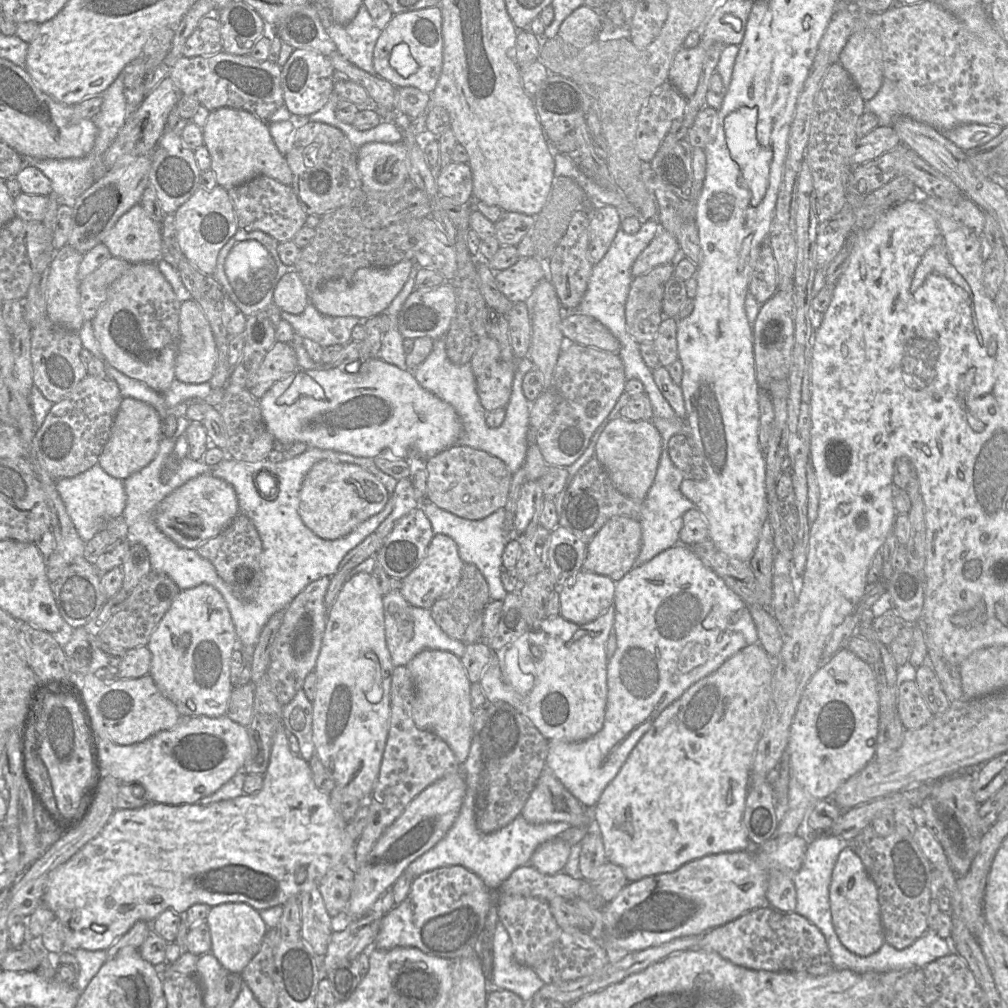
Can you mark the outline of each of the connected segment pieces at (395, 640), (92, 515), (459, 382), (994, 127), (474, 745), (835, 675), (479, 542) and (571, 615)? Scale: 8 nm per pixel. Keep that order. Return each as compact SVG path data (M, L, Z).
M391 590L383 596L385 637L393 665L407 666L423 650L449 651L459 658L465 653L466 643L448 636L435 622L431 609L409 603L399 590Z
M98 464L74 477L57 480L56 490L79 536L85 543L104 529L109 520L120 517L126 505L123 480L110 476Z
M444 337L435 340L434 348L427 359L417 369L411 371L424 389L449 403L458 413L462 423L462 432L457 444L470 446L499 458L514 475L524 465L530 444L529 416L531 403L523 393L522 384L525 374L533 368L534 365L528 357L517 360L511 397L505 407L504 421L498 428L490 428L486 424L485 418L488 412L480 402L471 364L453 364L447 356Z
M968 123L944 131L944 135L964 151L983 145L995 138L1003 127L997 124Z
M473 736L468 757L465 763L461 766L461 772L463 774L466 783L466 794L459 812L457 819L455 820L453 826L447 832L447 834L429 851L424 853L422 856L413 861L404 871L406 875L410 875L416 878L426 872L435 870L437 868L447 867L447 866L463 866L480 877L486 887L493 894L493 905L492 907L498 908L501 895L498 894L498 890L501 884L511 875L511 873L526 864L530 864L531 857L535 850L543 843L557 837L562 832L566 831L571 827L570 824L566 822L549 822L542 824L532 824L527 822L522 815L517 816L512 822L507 826L501 828L498 831L485 834L481 832L475 822L474 815L474 800L477 791L477 786L480 779L480 774L482 771L482 746L480 743L479 736Z
M842 647L831 658L825 659L807 683L790 728L787 746L790 769L788 808L779 821L776 836L803 834L810 837L806 819L821 800L830 799L834 792L849 778L861 771L876 754L879 734L879 694L874 670L870 664Z
M429 500L424 501L424 503L420 505L420 508L422 508L429 519L433 532L451 537L458 546L462 561L465 564L470 563L478 567L488 582L491 600L503 601L508 592L505 590L501 580L503 569L502 555L511 537L516 537L505 531L505 509L500 508L481 520L469 520L441 509Z
M580 570L571 581L557 588L560 615L576 624L587 624L613 605L615 581L608 576Z

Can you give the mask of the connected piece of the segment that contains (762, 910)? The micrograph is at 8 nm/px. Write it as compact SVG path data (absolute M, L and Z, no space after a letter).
M766 904L702 935L699 949L713 951L729 962L752 970L824 976L836 970L827 941L817 926L796 912L782 912Z

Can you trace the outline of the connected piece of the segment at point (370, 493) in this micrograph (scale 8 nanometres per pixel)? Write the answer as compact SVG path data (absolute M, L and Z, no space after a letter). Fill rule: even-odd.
M322 460L310 469L302 483L298 513L303 523L318 537L335 540L348 535L383 510L389 498L386 487L364 468Z

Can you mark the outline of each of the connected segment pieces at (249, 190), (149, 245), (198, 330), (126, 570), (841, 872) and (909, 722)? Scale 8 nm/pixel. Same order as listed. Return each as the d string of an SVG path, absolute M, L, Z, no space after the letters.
M257 176L252 180L228 190L233 204L238 228L262 231L279 243L292 240L305 225L307 214L304 212L291 185L267 177Z
M140 203L124 213L103 240L111 256L129 263L154 262L162 256L162 224L148 216Z
M195 300L181 303L179 318L179 344L175 362L175 378L183 383L209 382L217 365L216 342L210 324Z
M131 543L121 570L124 574L122 589L131 592L152 570L149 552L146 547L139 543Z
M849 846L838 855L832 872L829 900L833 926L845 948L862 957L876 953L885 943L878 890L860 857Z
M914 679L903 680L898 684L897 714L905 729L920 728L934 716Z

